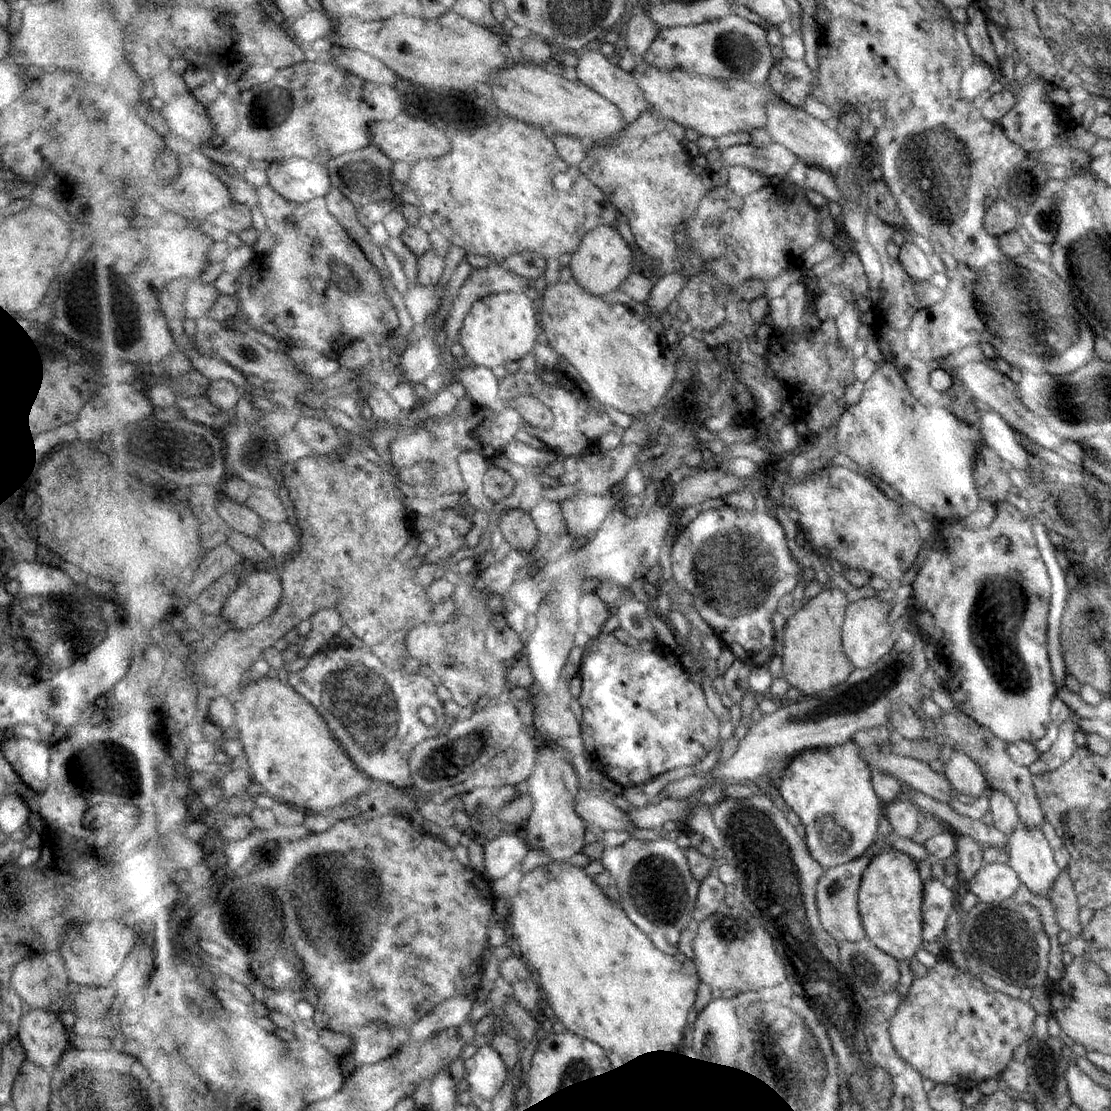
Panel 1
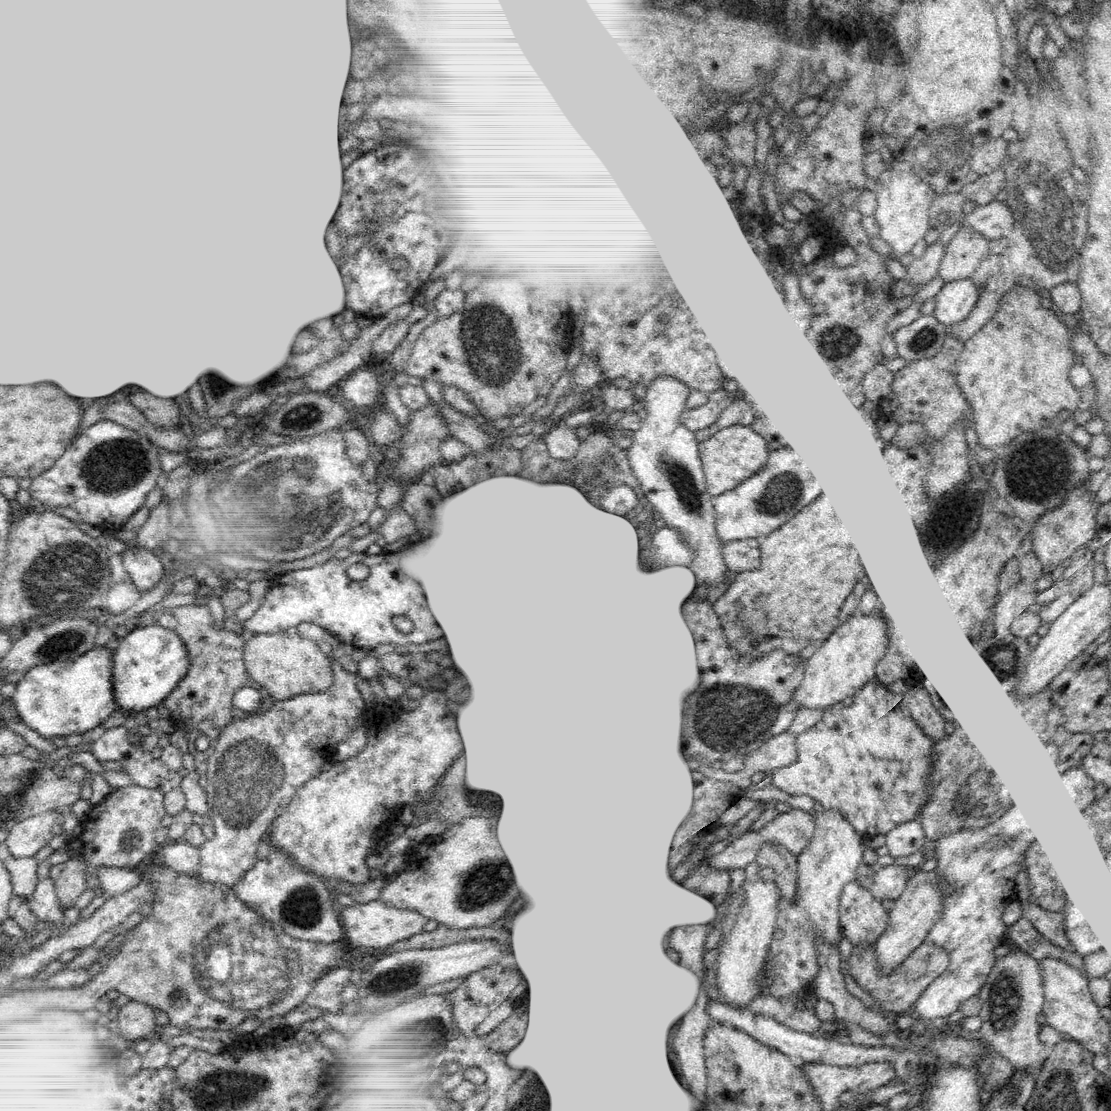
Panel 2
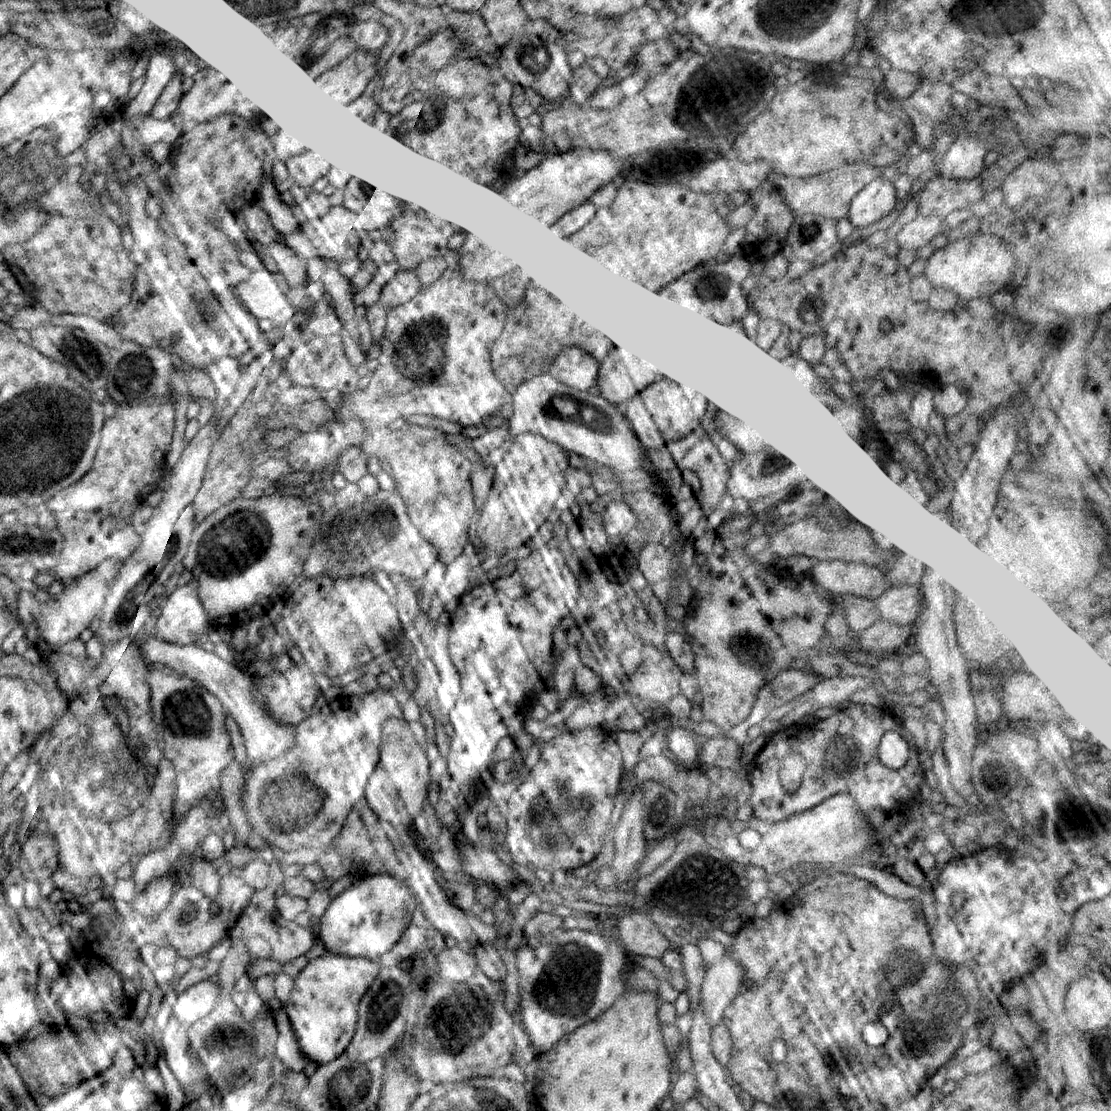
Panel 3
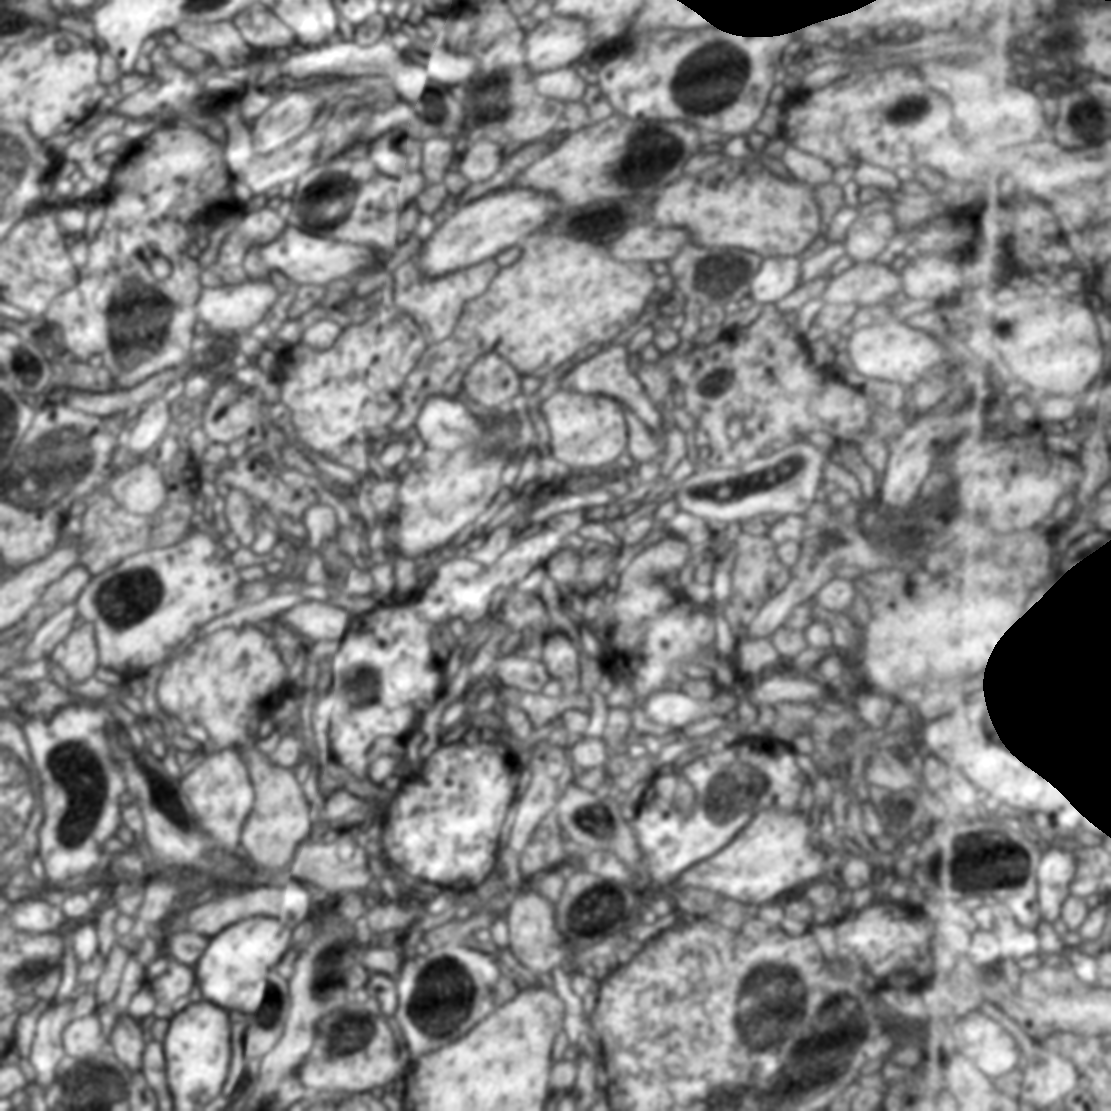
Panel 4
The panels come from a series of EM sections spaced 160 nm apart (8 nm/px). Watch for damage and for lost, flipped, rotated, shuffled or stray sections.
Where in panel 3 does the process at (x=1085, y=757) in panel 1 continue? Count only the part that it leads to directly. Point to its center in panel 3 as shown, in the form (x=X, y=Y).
(x=104, y=966)

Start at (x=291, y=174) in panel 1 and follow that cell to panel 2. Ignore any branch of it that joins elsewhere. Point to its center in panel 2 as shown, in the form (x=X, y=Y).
(x=956, y=298)

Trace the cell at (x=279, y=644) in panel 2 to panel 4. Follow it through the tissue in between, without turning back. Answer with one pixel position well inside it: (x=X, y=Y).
(x=281, y=817)

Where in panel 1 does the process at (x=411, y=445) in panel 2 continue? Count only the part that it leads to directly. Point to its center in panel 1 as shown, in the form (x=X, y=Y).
(x=517, y=529)

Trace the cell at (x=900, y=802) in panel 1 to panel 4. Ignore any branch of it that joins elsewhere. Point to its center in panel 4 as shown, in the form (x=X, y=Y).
(x=178, y=980)

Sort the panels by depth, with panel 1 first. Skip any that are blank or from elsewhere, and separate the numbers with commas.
1, 4, 3, 2

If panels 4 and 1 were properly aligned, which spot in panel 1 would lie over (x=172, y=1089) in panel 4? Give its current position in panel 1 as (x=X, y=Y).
(x=917, y=938)

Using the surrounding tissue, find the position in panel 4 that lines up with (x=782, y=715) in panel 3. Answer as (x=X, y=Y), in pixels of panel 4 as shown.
(x=686, y=745)

